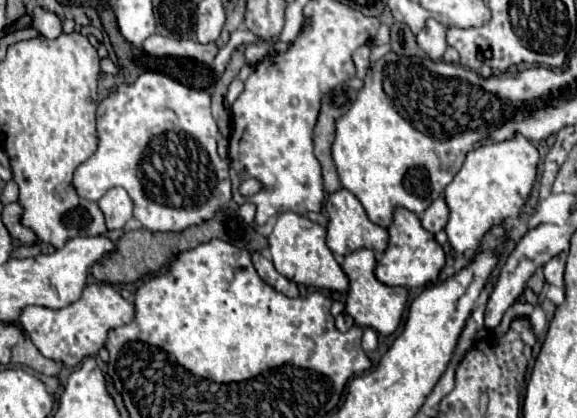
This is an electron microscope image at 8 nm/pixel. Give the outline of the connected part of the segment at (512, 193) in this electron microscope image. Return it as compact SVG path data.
M515 134L513 140L491 142L467 154L461 170L445 188L445 200L451 210L445 232L455 252L477 250L481 238L493 226L505 224L507 220L515 220L521 216L521 210L527 204L531 188L535 184L537 164L537 148L519 134Z

